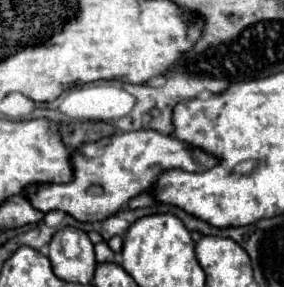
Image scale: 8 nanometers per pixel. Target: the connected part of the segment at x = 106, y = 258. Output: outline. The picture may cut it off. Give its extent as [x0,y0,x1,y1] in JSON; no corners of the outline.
[96,242,114,264]

